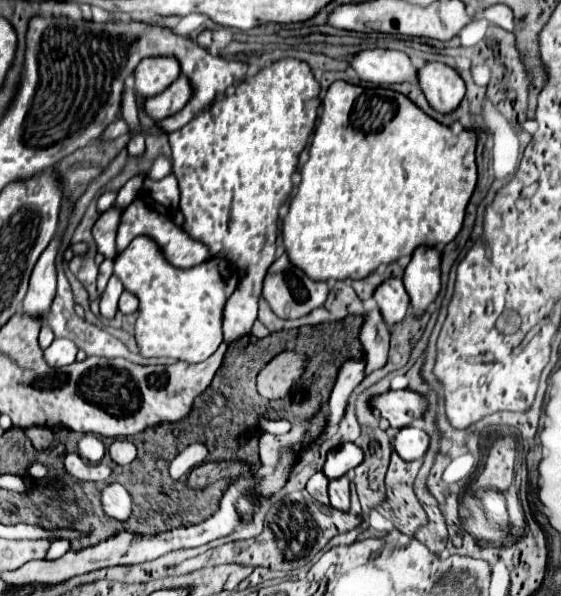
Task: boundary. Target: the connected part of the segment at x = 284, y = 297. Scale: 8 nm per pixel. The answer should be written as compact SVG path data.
M285 253L271 263L263 281L263 299L267 301L271 311L281 319L299 319L309 315L313 309L325 303L327 293L329 293L329 287L325 281L309 279L301 269L297 269L295 265L291 265L289 259L285 259Z

